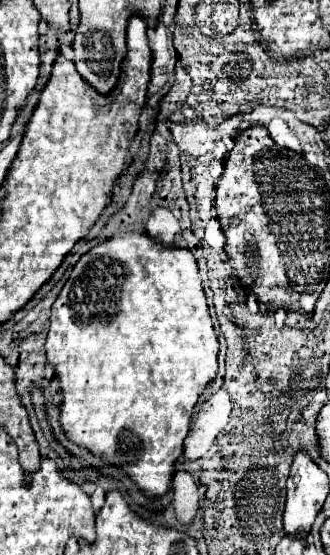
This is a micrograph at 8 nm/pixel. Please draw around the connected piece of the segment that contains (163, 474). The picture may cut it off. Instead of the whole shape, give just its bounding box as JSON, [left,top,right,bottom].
[45,227,219,497]

